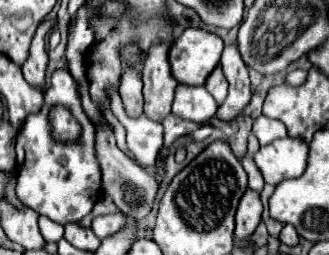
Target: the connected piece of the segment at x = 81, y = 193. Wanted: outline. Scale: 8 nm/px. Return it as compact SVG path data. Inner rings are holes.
M59 68L51 76L51 86L43 92L43 106L37 114L29 114L17 134L17 198L33 208L37 214L65 226L87 216L95 202L101 198L101 166L95 154L95 126L81 108L75 80L65 68ZM53 104L65 104L77 122L83 126L81 144L55 144L47 122L49 108Z

